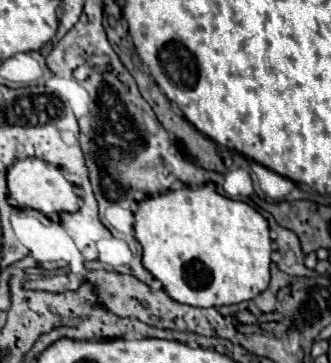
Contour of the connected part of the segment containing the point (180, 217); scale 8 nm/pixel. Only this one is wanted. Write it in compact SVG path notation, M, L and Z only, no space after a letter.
M215 183L167 191L147 197L135 209L135 239L143 247L143 267L163 283L165 291L179 303L193 307L221 307L253 299L267 289L271 265L271 237L267 219L243 201L233 201L217 193Z

